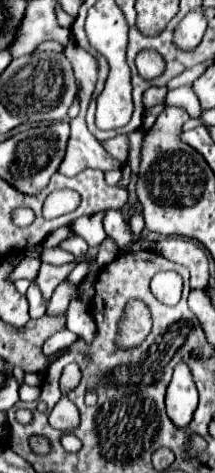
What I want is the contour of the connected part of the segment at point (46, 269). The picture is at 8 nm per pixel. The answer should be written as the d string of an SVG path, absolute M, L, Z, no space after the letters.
M43 264L37 276L37 286L44 300L49 302L53 290L67 278L67 274L75 268L75 264L65 264L65 266L53 266L53 264Z

